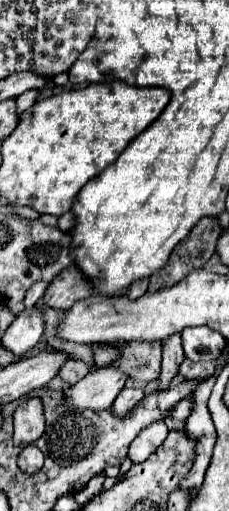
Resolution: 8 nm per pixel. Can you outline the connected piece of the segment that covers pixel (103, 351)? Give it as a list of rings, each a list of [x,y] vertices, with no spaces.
[[[97,348],[95,354],[93,354],[97,366],[107,366],[107,364],[109,364],[111,360],[115,360],[117,356],[119,356],[119,352],[113,350],[113,348]]]

